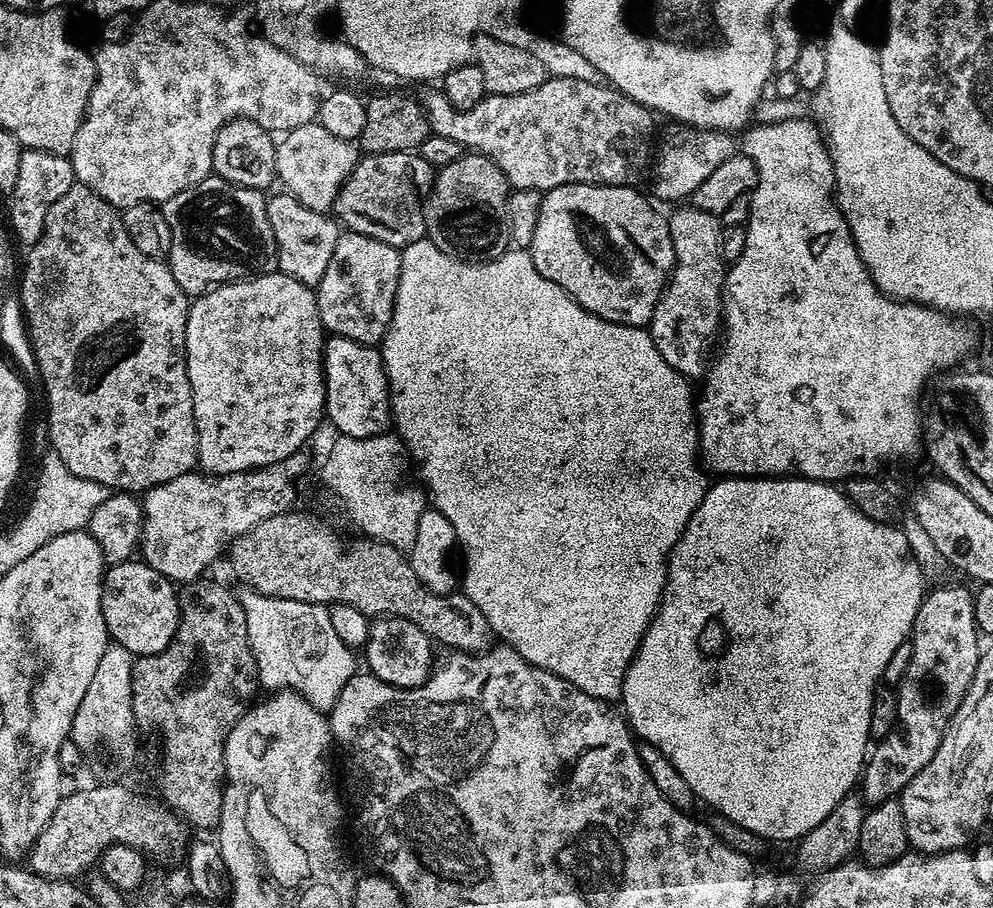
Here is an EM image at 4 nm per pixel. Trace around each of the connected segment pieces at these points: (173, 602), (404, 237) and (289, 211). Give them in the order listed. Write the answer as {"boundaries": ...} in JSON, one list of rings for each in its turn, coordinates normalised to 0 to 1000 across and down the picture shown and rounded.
{"boundaries":[[[[144,616],[124,617],[105,631],[103,678],[107,681],[110,702],[133,719],[134,724],[157,722],[175,703],[181,688],[179,648]]],[[[418,166],[372,167],[359,177],[356,187],[340,209],[336,238],[349,254],[369,258],[407,274],[413,267],[428,263],[425,214],[435,206],[437,186]]],[[[271,215],[268,227],[270,254],[276,258],[278,268],[277,294],[292,306],[317,319],[324,311],[324,302],[328,302],[328,293],[332,293],[332,284],[336,280],[334,250],[339,243],[331,235],[304,227],[304,222],[300,222],[295,216],[281,215]]]]}

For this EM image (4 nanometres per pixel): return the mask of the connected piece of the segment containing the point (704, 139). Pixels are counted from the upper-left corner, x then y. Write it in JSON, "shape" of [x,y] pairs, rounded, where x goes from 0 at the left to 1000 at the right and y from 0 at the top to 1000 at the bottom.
{"shape":[[[681,139],[666,159],[664,155],[659,184],[656,186],[658,214],[665,220],[696,217],[701,207],[707,205],[707,200],[711,200],[711,196],[715,196],[715,192],[719,192],[719,187],[727,183],[727,178],[731,178],[731,174],[742,171],[743,163],[737,153],[734,146],[723,145],[719,141]]]}

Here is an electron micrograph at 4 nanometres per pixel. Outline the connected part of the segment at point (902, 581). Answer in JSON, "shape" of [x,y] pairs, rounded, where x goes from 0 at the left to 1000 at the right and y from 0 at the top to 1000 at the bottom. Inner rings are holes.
{"shape":[[[800,523],[734,524],[722,528],[720,531],[722,533],[718,532],[714,536],[713,542],[707,548],[707,553],[703,553],[695,575],[689,580],[689,586],[685,589],[683,597],[677,604],[677,609],[673,612],[673,639],[669,643],[669,660],[665,662],[661,678],[655,685],[655,689],[651,694],[651,698],[628,743],[628,754],[624,761],[624,771],[626,776],[628,775],[626,784],[637,807],[648,818],[659,822],[664,828],[671,830],[671,835],[675,835],[675,839],[679,839],[679,844],[683,844],[683,852],[687,852],[687,857],[691,857],[691,861],[695,861],[695,870],[699,870],[701,878],[708,884],[710,881],[715,888],[714,891],[726,894],[731,901],[743,905],[743,910],[751,910],[751,914],[769,922],[774,927],[780,927],[780,925],[802,927],[813,916],[820,914],[820,910],[824,910],[824,905],[828,905],[828,901],[832,901],[832,896],[836,896],[836,892],[840,892],[840,888],[844,888],[844,883],[848,883],[848,879],[855,876],[863,867],[872,840],[872,829],[876,824],[876,778],[878,776],[878,770],[887,752],[892,731],[900,721],[900,716],[918,699],[918,686],[933,655],[931,634],[926,631],[925,619],[918,613],[918,608],[914,605],[913,593],[905,586],[907,583],[896,577],[885,577],[876,570],[872,570],[872,566],[864,563],[841,532],[829,529],[811,529]]]}

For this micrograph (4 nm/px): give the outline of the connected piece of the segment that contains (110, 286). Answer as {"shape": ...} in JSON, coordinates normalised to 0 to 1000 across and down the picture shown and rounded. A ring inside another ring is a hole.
{"shape":[[[80,200],[73,203],[70,209],[66,209],[66,214],[62,214],[62,218],[54,222],[54,227],[50,227],[42,262],[38,262],[33,273],[27,274],[26,281],[28,287],[24,291],[24,309],[20,313],[18,329],[23,336],[27,365],[36,394],[36,409],[39,416],[44,417],[44,427],[48,431],[46,464],[51,497],[57,498],[72,520],[79,522],[79,526],[91,526],[91,531],[99,531],[110,540],[130,544],[144,544],[150,537],[166,533],[194,519],[199,511],[199,482],[189,400],[185,389],[191,327],[181,318],[179,311],[175,311],[175,302],[170,297],[168,290],[165,286],[147,284],[147,280],[143,280],[143,275],[139,275],[139,271],[131,267],[124,237],[99,214],[95,214],[95,209]]]}

